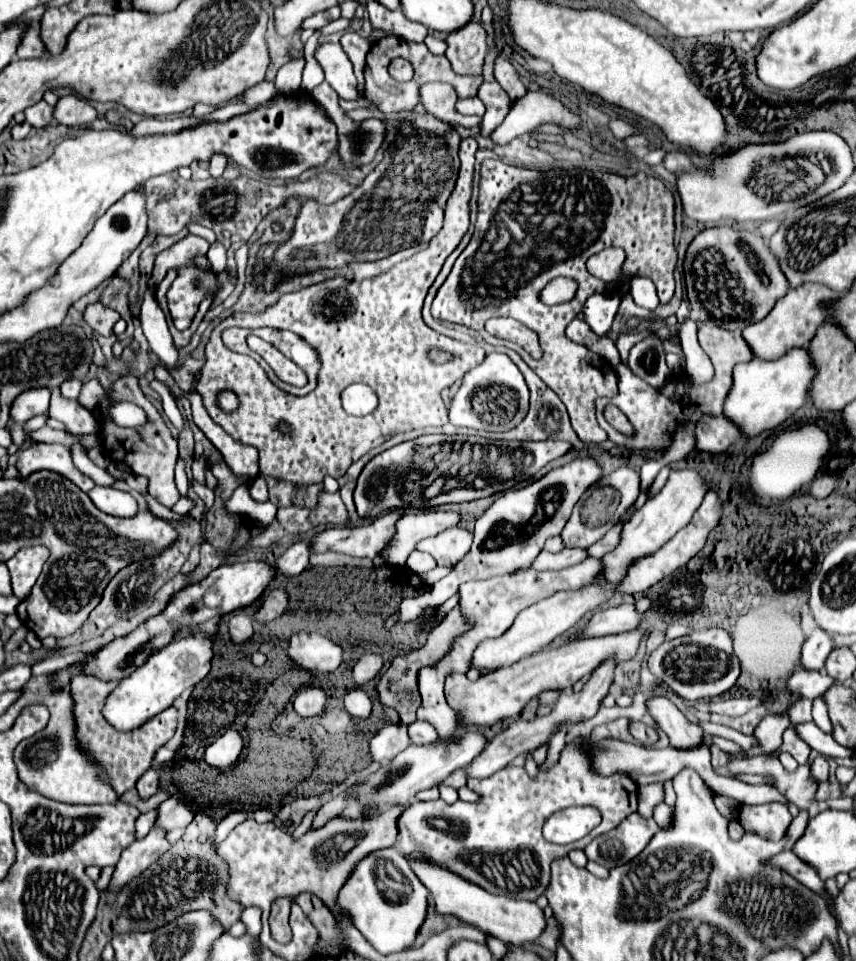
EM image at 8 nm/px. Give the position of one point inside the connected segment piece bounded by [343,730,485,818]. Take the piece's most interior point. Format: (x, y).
(419, 767)

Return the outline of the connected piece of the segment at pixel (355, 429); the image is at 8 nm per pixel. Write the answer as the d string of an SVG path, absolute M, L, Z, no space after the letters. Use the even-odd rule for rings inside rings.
M465 138L461 142L461 150L459 150L459 158L461 158L459 180L457 180L457 186L455 186L449 202L447 202L447 208L445 208L445 224L443 224L441 232L429 242L429 246L425 250L417 252L409 260L395 264L389 272L385 272L377 278L369 278L369 280L361 280L361 282L355 282L355 280L345 282L345 278L329 278L329 280L323 280L321 284L313 284L309 288L301 288L293 294L281 296L265 312L259 312L259 314L235 312L212 331L205 347L206 362L200 370L200 379L195 382L195 390L203 396L205 408L209 410L211 418L231 438L235 438L237 442L243 442L243 444L251 444L259 450L259 466L261 466L263 476L273 476L277 480L287 480L287 482L301 484L301 486L323 482L323 478L327 474L333 476L333 478L341 478L355 460L365 456L369 450L381 446L391 436L401 434L401 432L409 432L409 430L415 430L415 428L445 426L449 422L448 409L443 404L441 392L445 388L449 388L455 380L463 378L463 374L467 374L471 368L479 366L485 358L485 352L479 346L463 344L463 342L451 340L451 338L431 330L421 318L421 306L423 306L427 290L435 282L443 262L457 248L457 244L461 242L461 238L465 236L465 232L469 228L469 200L471 200L471 190L473 190L475 152L477 152L477 140ZM365 284L383 284L383 286L395 284L397 288L395 288L395 294L391 292L391 298L389 298L389 290L385 294L385 288L383 288L383 292L379 294L379 302L373 302L373 300L369 302L369 292L365 292ZM266 326L291 330L297 336L305 338L317 350L317 354L321 358L319 384L307 396L299 398L299 396L293 396L293 394L279 390L253 358L237 352L229 352L221 339L223 331L227 328L261 328ZM431 348L439 348L439 350L453 354L453 360L449 360L445 364L433 364L427 358L429 356L427 352ZM353 382L371 384L371 388L377 392L379 408L373 414L363 416L363 418L355 418L355 416L349 416L347 412L343 412L341 392ZM223 390L231 390L231 392L237 394L237 398L239 398L237 412L221 412L221 408L217 408L217 396ZM281 422L285 422L289 426L289 434L279 432Z

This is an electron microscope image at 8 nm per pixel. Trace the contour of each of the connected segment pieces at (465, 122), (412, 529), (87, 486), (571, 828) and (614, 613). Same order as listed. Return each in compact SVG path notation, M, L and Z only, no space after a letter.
M433 82L421 86L421 104L429 114L437 116L443 122L451 122L453 126L465 126L465 128L479 126L481 117L459 114L455 102L457 102L457 92L449 84Z
M429 508L429 510L413 510L407 512L399 522L397 522L397 532L393 540L389 542L387 556L389 564L403 566L411 550L415 550L415 544L423 538L437 536L439 532L453 528L461 522L459 512L451 510L439 510L439 508Z
M33 444L25 450L21 450L17 468L19 468L19 478L25 478L37 470L53 470L53 472L59 472L61 476L69 478L83 492L89 492L95 486L95 482L89 476L81 474L75 468L69 448L65 448L61 444Z
M573 806L555 812L543 826L545 840L553 844L573 844L587 836L601 822L601 814L595 808Z
M619 604L609 610L597 612L587 628L577 636L607 636L607 634L617 634L617 632L629 632L635 630L643 622L645 614L637 612L635 604Z

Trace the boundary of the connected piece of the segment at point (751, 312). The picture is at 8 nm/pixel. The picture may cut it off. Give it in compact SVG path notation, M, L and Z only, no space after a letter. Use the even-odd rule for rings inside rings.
M707 228L701 230L689 244L683 264L685 274L685 288L691 302L691 312L703 322L703 324L717 324L725 330L743 330L749 324L755 324L763 320L775 302L787 294L789 282L785 280L785 274L781 272L777 264L777 256L769 252L767 242L745 230L733 230L733 228Z

